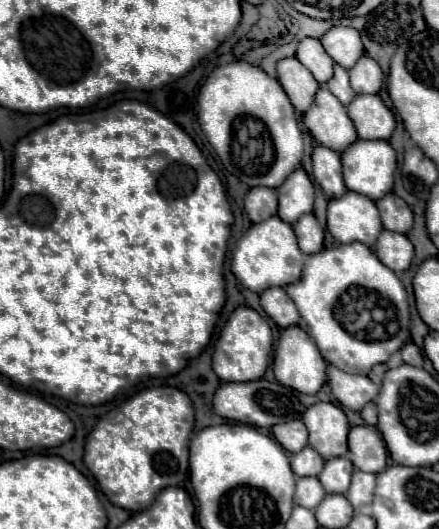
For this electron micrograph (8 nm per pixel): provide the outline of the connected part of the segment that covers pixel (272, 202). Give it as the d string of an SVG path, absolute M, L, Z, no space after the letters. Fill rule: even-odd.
M250 189L244 199L244 209L252 223L266 221L266 217L276 215L278 195L274 189Z

